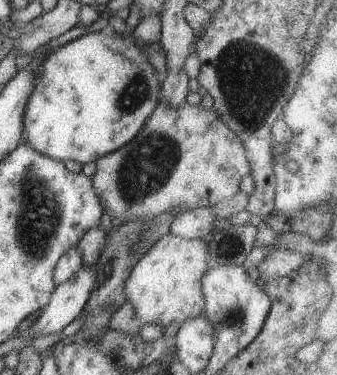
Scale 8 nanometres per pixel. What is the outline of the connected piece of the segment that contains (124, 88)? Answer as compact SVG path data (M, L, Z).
M102 30L95 33L83 35L81 38L70 41L64 46L58 48L55 52L49 54L35 70L33 78L33 89L28 97L28 102L23 114L23 131L25 132L26 143L30 145L36 152L44 156L65 162L67 160L76 160L80 164L95 163L101 156L107 155L117 148L128 144L133 136L144 126L152 111L156 108L161 94L162 77L158 75L152 64L147 60L144 52L132 42L131 38L122 37L121 34L116 34L113 30Z

